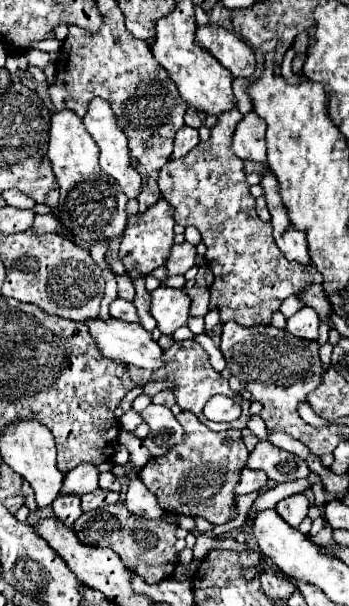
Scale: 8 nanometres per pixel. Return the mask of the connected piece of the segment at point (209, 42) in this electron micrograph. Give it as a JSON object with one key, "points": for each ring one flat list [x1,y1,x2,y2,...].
{"points":[[208,23,198,27,196,45,210,51,234,77,252,77,256,71,254,51,232,31]]}

